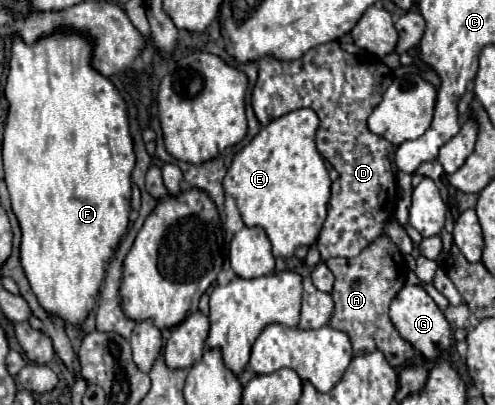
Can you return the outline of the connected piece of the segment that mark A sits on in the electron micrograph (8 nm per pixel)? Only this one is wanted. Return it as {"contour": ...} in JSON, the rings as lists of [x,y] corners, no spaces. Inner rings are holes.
{"contour":[[[390,237],[376,239],[376,243],[372,243],[372,247],[366,247],[354,261],[328,259],[326,265],[336,277],[334,289],[330,293],[334,299],[334,315],[330,319],[330,325],[336,331],[348,333],[354,355],[366,355],[378,349],[394,369],[404,367],[408,361],[412,361],[412,357],[416,355],[414,347],[400,337],[388,317],[392,299],[406,285],[404,257],[400,249],[390,241]],[[354,269],[358,271],[354,273]]]}

